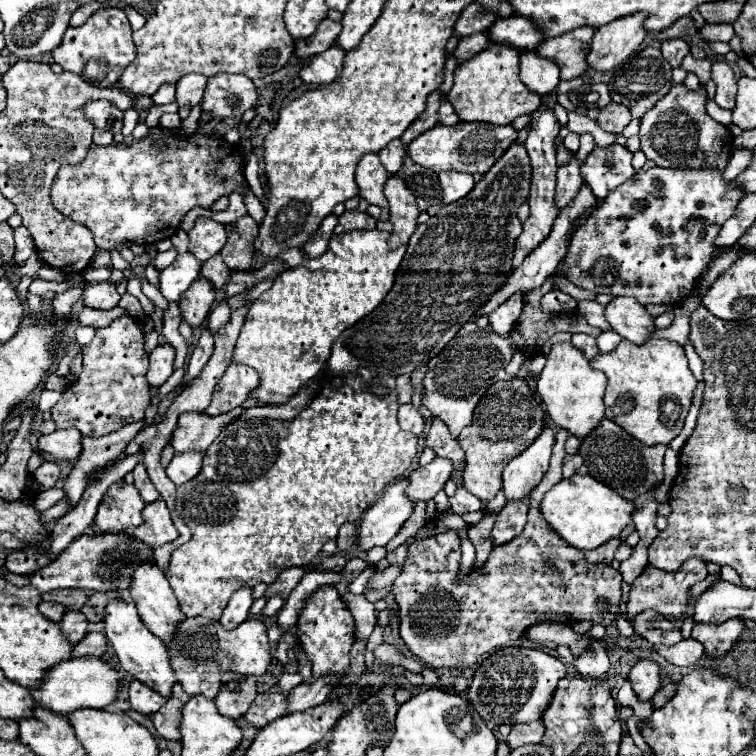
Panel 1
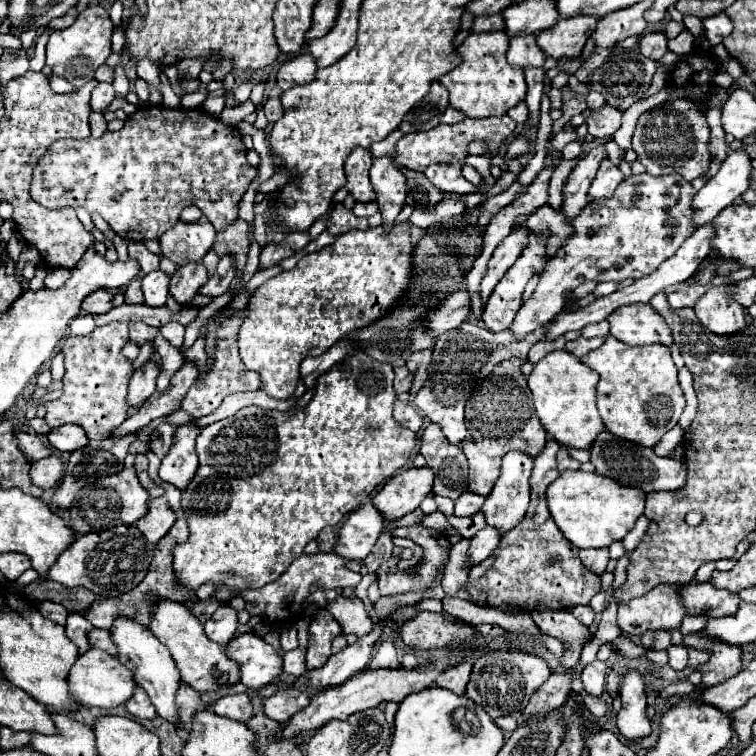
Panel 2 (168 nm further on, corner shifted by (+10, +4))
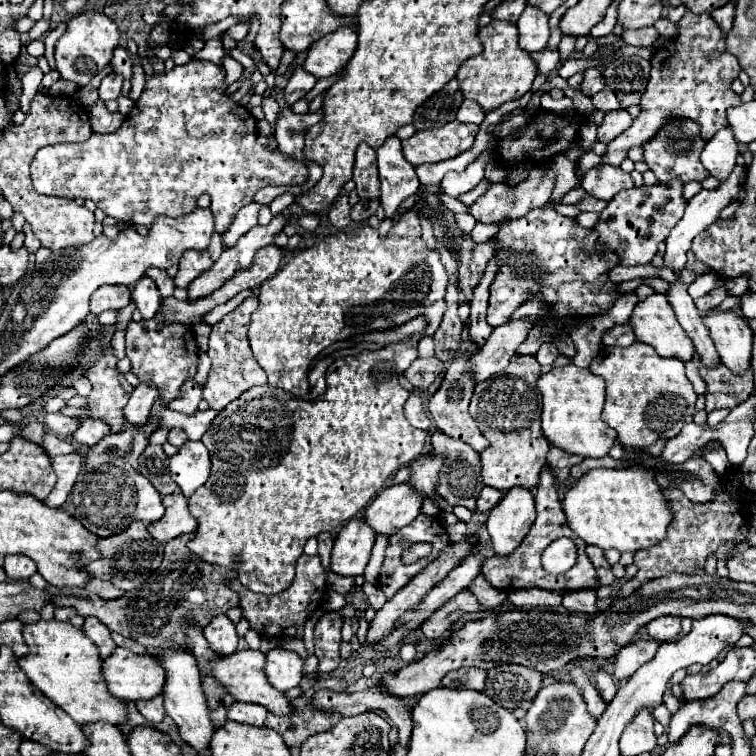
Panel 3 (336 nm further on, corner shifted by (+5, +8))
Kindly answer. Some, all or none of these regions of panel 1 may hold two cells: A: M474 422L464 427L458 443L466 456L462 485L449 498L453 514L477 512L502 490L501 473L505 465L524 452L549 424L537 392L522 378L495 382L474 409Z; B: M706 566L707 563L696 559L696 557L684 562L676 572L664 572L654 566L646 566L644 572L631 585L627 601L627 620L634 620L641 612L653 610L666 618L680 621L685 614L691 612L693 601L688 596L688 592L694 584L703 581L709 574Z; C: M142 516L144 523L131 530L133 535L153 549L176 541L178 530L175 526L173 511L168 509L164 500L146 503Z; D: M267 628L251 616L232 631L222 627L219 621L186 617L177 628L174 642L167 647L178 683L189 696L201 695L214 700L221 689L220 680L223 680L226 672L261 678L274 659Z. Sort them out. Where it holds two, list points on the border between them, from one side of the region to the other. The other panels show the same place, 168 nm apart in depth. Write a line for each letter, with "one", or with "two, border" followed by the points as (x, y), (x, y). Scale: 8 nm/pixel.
A: two, border (462, 485), (473, 495), (485, 502)
B: one
C: one
D: one

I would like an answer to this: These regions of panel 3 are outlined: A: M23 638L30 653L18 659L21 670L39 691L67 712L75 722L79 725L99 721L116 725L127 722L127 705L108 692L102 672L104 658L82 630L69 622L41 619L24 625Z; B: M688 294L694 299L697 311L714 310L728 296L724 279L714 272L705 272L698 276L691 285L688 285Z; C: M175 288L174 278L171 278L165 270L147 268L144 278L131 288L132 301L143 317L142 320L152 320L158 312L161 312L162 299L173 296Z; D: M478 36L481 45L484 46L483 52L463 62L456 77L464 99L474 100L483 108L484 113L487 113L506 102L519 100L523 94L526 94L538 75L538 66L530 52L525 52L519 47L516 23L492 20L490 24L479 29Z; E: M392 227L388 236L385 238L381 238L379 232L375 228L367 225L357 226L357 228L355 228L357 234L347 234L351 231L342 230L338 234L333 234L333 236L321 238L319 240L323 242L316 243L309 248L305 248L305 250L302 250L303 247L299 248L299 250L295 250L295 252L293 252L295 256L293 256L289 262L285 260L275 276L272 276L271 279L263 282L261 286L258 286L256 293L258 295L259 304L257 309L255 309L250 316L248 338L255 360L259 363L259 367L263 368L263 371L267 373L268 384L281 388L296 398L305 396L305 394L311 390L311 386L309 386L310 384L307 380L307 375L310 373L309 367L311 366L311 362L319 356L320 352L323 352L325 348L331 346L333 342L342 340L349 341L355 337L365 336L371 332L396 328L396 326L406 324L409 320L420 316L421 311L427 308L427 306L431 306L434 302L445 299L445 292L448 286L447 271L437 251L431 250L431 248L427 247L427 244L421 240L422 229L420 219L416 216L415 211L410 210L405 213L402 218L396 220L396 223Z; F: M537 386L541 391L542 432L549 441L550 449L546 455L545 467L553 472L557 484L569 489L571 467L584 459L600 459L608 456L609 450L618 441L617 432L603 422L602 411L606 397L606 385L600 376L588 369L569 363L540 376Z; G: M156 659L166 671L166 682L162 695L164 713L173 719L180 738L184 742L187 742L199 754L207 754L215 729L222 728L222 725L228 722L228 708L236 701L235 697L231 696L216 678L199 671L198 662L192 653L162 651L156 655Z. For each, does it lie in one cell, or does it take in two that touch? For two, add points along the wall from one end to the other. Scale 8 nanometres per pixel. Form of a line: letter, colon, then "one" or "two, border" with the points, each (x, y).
A: one
B: two, border (723, 286), (714, 287), (704, 295), (694, 299)
C: two, border (144, 276), (146, 275), (154, 281), (161, 299)
D: one
E: one
F: two, border (550, 445), (561, 447), (584, 458)
G: two, border (203, 674), (201, 676), (202, 690), (206, 698), (210, 719), (216, 727)

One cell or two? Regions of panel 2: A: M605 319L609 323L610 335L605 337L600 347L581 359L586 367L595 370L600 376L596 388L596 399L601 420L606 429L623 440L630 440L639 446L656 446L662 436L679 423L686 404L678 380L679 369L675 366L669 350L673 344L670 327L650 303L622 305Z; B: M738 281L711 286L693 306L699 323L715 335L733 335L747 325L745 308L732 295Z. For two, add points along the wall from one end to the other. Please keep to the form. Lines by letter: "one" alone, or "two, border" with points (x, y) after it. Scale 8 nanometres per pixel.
A: two, border (610, 335), (632, 346), (656, 342), (669, 346)
B: one

